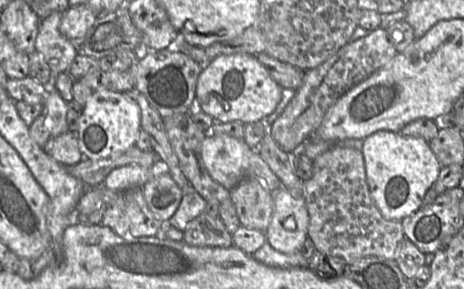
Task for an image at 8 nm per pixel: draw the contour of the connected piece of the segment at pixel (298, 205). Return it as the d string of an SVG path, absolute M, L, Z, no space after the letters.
M285 187L273 193L274 209L266 241L284 254L299 252L308 237L309 213L305 197L295 197Z

